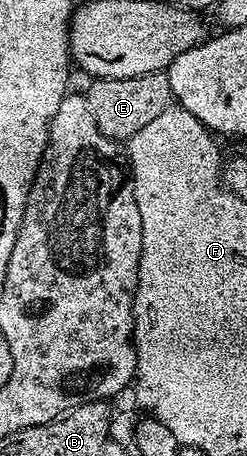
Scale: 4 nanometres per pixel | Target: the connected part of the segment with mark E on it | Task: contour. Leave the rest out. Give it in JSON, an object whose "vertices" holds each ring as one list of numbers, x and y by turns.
{"vertices":[[153,71,150,75,127,77,126,79,94,78,89,91,84,92,87,105,91,109,91,117,95,117,95,125,108,139,128,141,143,125,155,121,159,113,163,113,174,102,173,90,169,84,168,74]]}

